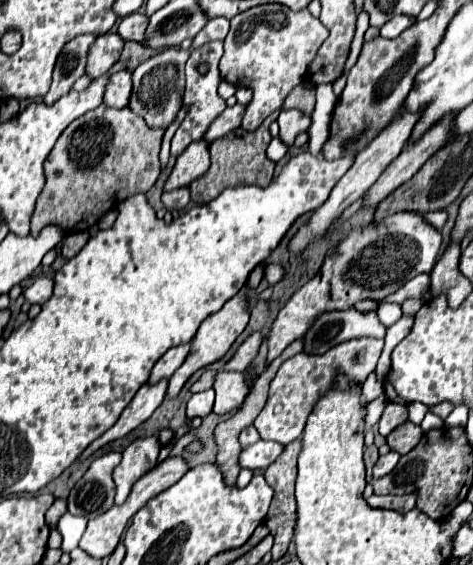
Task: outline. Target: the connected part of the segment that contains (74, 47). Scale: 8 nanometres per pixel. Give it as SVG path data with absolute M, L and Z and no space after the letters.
M82 35L72 39L60 53L58 59L62 59L60 63L56 63L54 67L54 79L50 85L50 91L44 97L46 105L52 105L58 101L58 97L70 93L74 81L78 77L84 75L84 63L86 63L86 53L92 45L96 37L94 35Z

